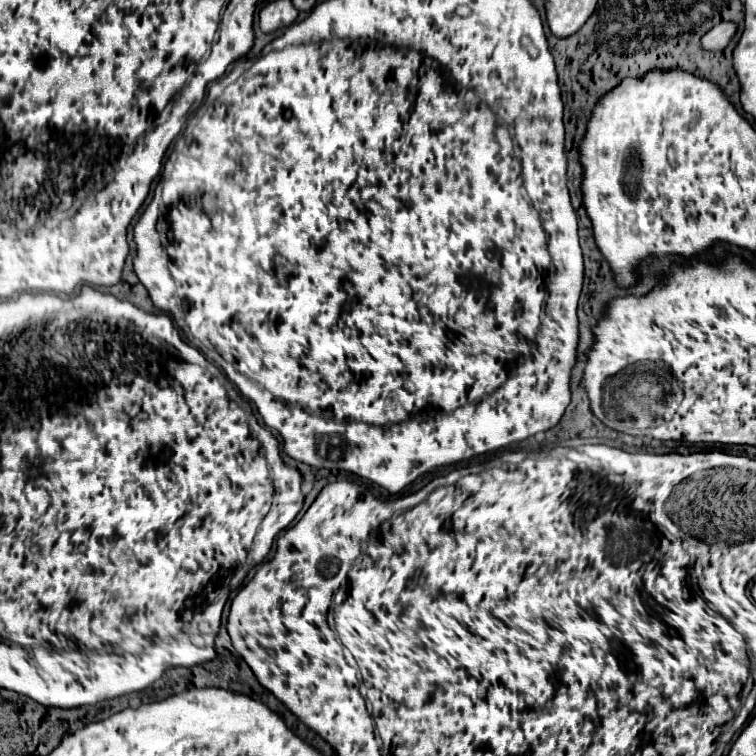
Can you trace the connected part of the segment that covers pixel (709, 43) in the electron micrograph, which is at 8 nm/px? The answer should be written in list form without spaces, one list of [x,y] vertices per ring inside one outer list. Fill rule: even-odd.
[[[721,22],[701,38],[701,48],[709,50],[709,52],[723,50],[729,44],[733,34],[735,34],[735,24],[733,22]]]

